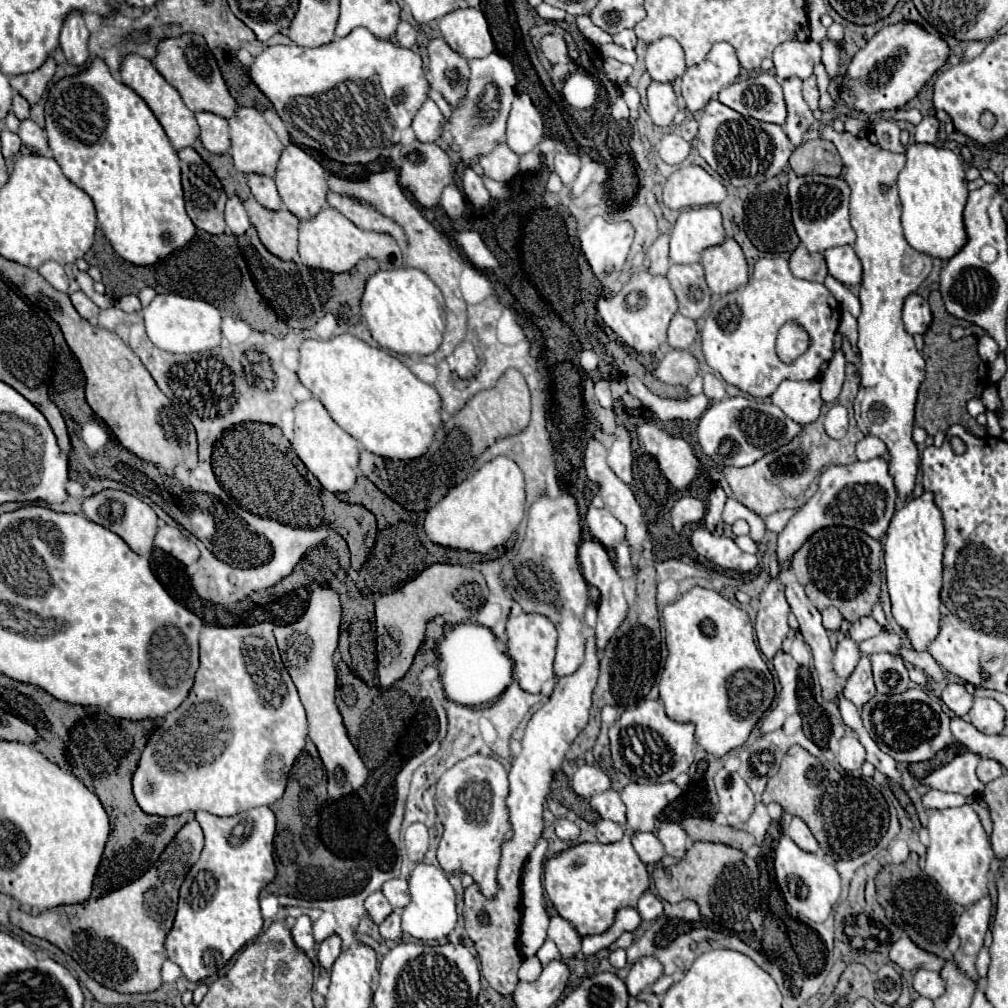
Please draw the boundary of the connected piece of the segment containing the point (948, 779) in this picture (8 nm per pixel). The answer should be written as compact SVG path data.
M961 753L957 755L951 763L945 767L933 771L929 777L923 779L923 783L931 785L933 789L939 791L949 791L949 793L961 793L961 795L979 795L983 787L977 787L977 775L975 767L981 761L977 753Z

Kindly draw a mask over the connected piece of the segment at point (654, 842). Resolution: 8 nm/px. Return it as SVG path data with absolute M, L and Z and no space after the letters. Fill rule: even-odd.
M637 833L633 835L633 849L647 865L659 865L665 857L665 849L661 841L655 837L655 833Z

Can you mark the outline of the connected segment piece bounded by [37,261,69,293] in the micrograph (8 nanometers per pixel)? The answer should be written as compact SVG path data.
M47 261L47 263L43 263L37 271L39 271L39 275L41 275L49 285L53 285L57 291L67 293L69 277L65 275L65 271L63 271L63 267L61 267L59 263L55 263L55 261Z

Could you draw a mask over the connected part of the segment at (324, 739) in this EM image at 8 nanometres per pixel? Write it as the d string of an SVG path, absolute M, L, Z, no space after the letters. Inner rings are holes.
M315 585L311 591L307 613L293 625L277 625L275 639L281 651L281 659L299 691L301 703L307 711L309 719L309 737L315 743L319 757L327 769L329 779L329 797L335 801L355 789L359 789L367 781L367 767L355 751L353 743L347 737L343 727L341 713L335 707L335 689L337 675L333 665L333 653L337 651L339 641L339 625L341 625L341 605L339 595L325 585Z

